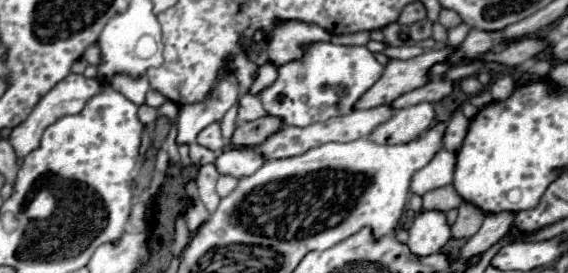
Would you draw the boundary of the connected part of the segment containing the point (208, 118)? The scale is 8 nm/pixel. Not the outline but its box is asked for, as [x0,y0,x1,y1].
[175,71,239,145]

